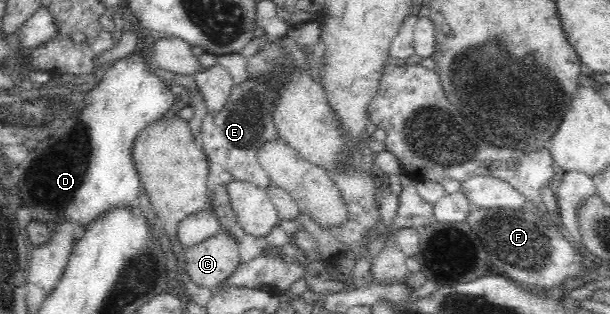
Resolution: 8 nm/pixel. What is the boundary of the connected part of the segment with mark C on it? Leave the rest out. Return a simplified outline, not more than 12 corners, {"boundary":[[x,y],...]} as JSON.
{"boundary":[[227,232],[184,250],[184,271],[214,289],[241,262]]}

